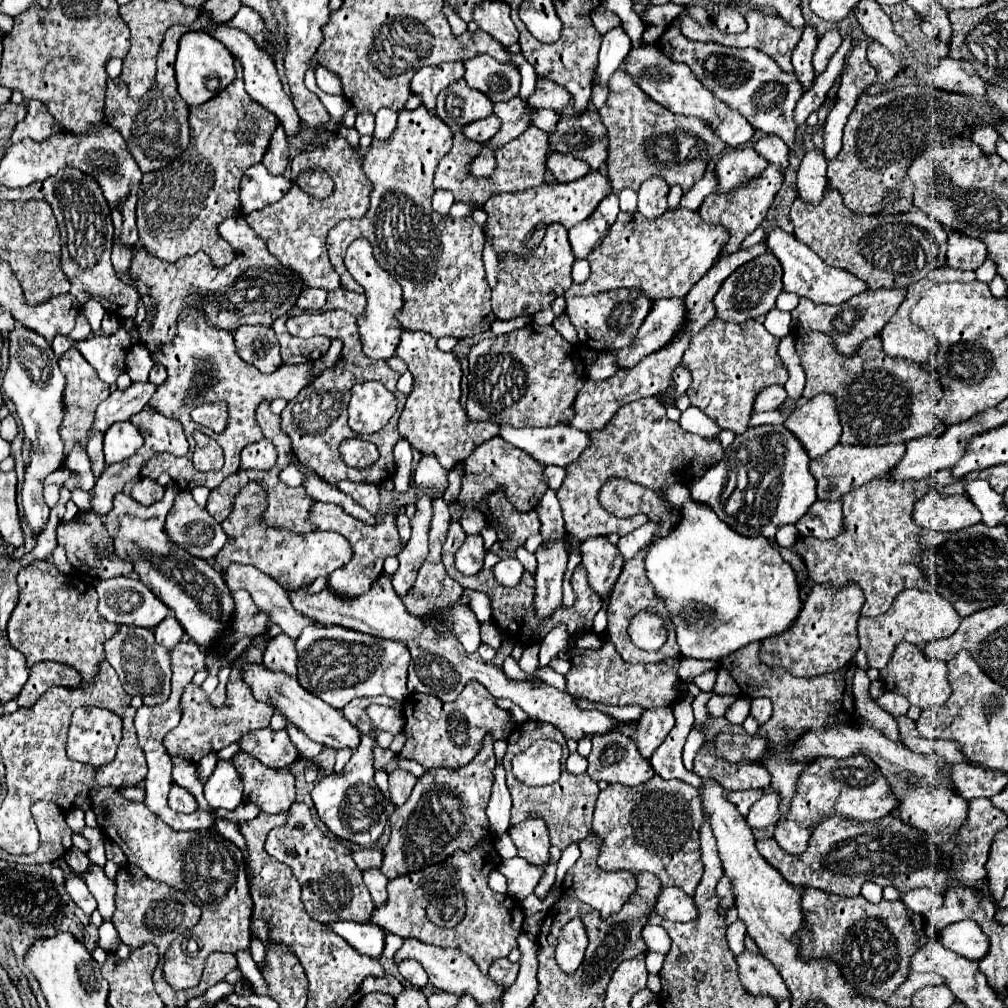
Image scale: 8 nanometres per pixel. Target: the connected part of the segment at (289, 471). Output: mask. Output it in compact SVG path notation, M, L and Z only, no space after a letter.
M294 464L286 466L282 472L280 472L280 482L284 482L286 486L300 486L300 482L304 480L302 472L298 468L294 468Z

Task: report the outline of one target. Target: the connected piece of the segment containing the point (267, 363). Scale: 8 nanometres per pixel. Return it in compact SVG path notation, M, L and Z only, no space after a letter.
M242 326L234 332L236 348L242 360L254 364L260 372L274 372L280 364L280 346L272 328L266 326Z

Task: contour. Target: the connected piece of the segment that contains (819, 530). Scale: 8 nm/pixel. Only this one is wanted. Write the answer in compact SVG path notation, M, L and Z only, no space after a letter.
M816 500L806 516L796 522L796 528L802 536L812 538L834 538L844 530L844 516L842 516L842 502L824 502Z

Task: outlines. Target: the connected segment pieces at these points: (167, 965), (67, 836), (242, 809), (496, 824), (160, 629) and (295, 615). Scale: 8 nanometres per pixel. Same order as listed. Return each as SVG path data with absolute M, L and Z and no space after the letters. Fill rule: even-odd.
M116 788L92 792L90 800L100 830L124 850L128 864L138 866L156 882L164 882L174 890L182 890L188 900L202 908L200 922L180 934L164 956L164 976L176 990L192 988L200 982L204 958L210 952L218 950L236 954L238 950L250 950L250 918L254 902L248 892L244 858L236 844L224 840L216 830L176 832L158 816L154 816L142 802L130 802L122 798ZM191 934L202 940L202 950L192 956L182 953L182 944L190 939Z
M39 800L31 807L32 815L40 830L40 848L30 856L12 856L16 862L44 864L62 858L72 848L72 832L64 822L64 812L54 802Z
M242 803L234 811L228 811L225 809L218 809L213 811L212 817L214 819L214 824L219 819L228 819L234 823L240 823L243 821L254 819L260 812L260 808L252 803Z
M496 764L492 798L490 798L490 804L488 804L488 820L490 820L490 830L494 834L508 832L510 810L512 810L512 798L510 798L510 792L506 788L506 772L504 772L502 764Z
M170 612L170 614L154 628L154 634L156 634L156 642L170 650L170 648L174 648L176 644L180 644L182 636L184 636L184 628L178 624L178 620L174 618L174 614Z
M230 564L224 578L232 592L242 588L248 590L256 606L270 616L270 622L278 624L292 640L296 640L302 628L306 628L306 616L292 608L288 592L284 592L284 588L280 588L264 572L258 572L258 568Z

